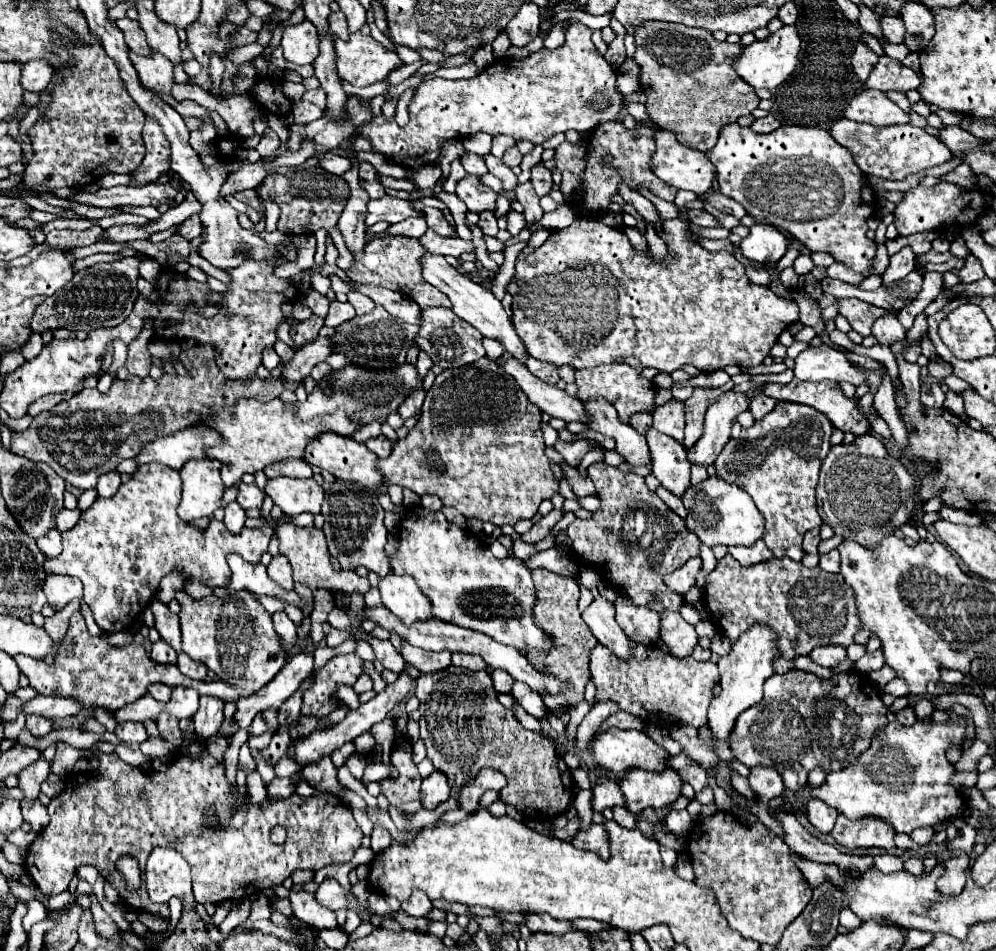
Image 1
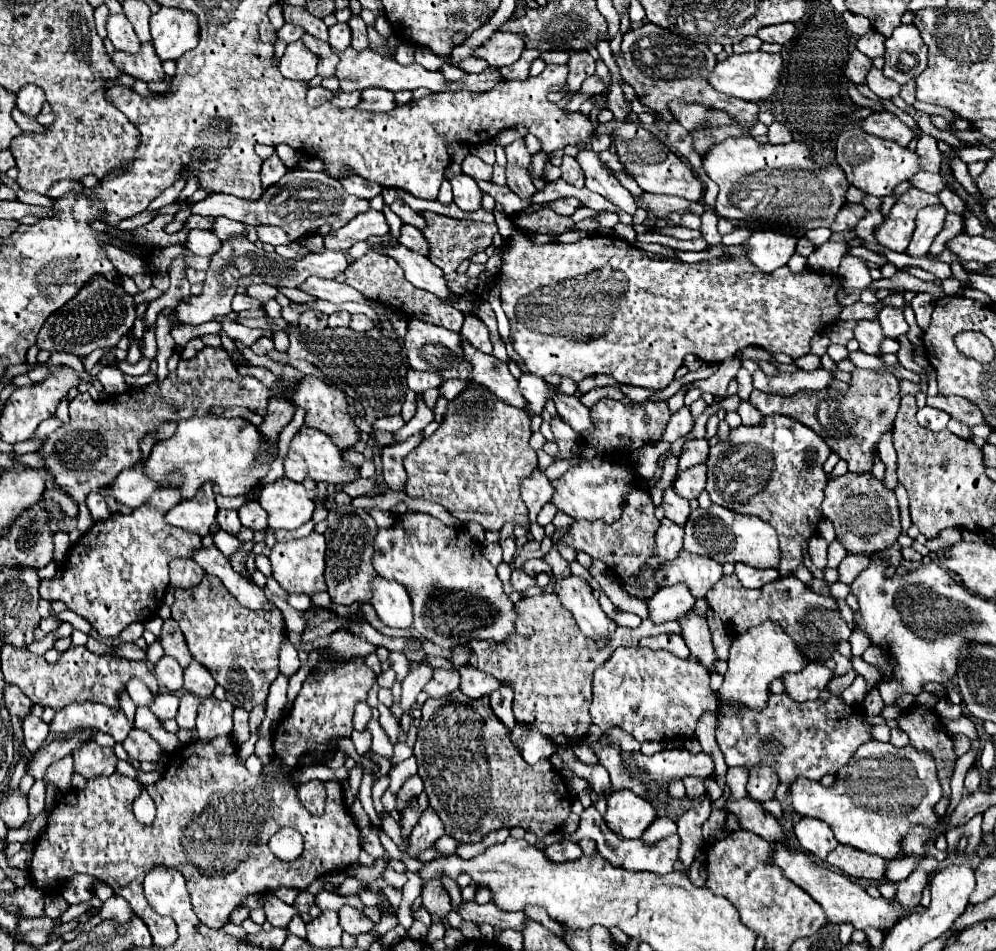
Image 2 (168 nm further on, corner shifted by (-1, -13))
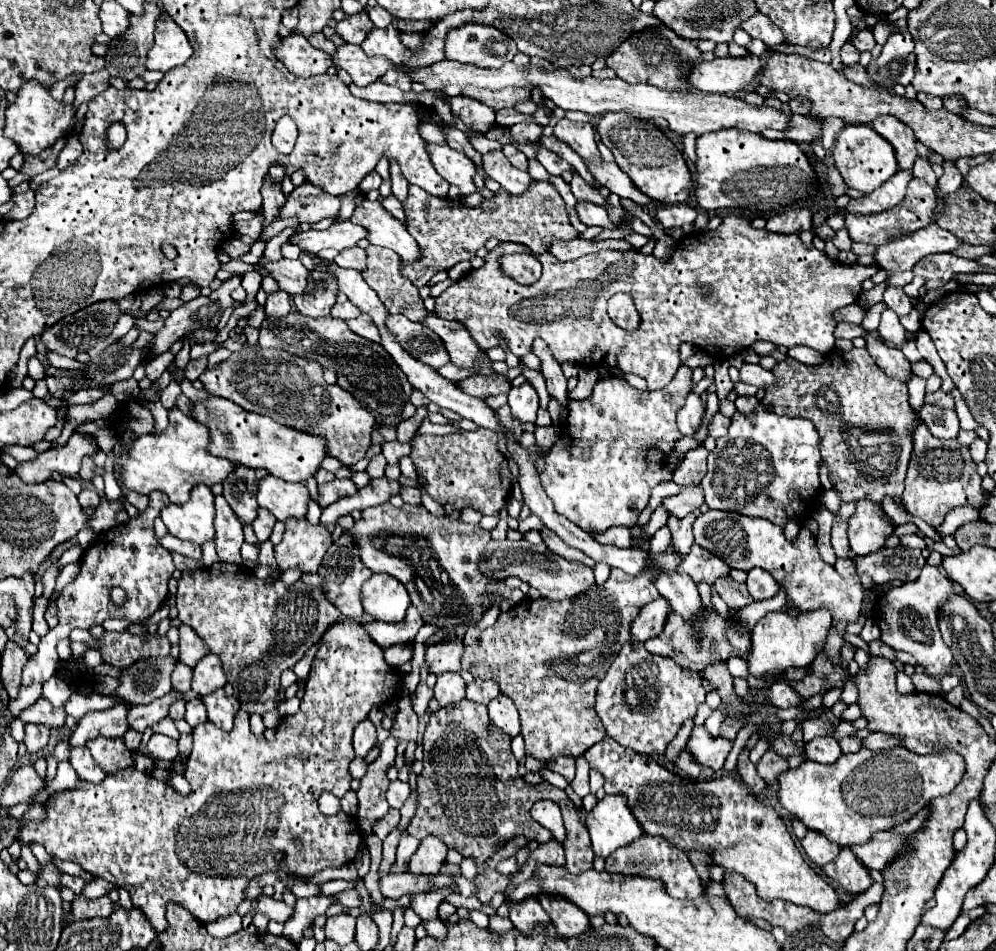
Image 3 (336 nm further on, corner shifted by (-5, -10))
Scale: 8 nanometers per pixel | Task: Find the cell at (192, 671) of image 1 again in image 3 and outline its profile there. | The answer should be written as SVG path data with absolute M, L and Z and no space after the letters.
M216 654L204 656L196 668L194 668L194 678L192 678L192 690L196 694L206 696L214 692L216 688L222 688L226 684L226 674L222 668L222 660Z

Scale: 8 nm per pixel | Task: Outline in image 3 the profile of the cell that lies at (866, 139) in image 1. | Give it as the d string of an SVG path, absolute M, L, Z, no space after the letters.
M866 124L846 126L836 138L836 144L832 148L832 158L834 158L834 166L838 168L838 172L842 174L844 182L846 182L846 186L860 190L862 194L874 192L890 176L894 176L898 172L898 164L894 160L894 148L890 148L890 144L886 144L886 140L882 140L882 136L878 136Z

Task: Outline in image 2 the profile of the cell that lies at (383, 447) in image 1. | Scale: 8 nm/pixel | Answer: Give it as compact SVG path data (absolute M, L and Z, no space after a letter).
M416 433L412 437L408 437L404 443L398 445L390 445L382 449L382 475L386 485L392 491L402 491L402 483L406 483L406 471L402 467L402 459L406 457L406 453L410 453L418 443L422 441L422 433Z

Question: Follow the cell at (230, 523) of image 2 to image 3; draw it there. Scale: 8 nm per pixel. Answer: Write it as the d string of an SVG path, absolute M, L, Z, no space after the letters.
M214 496L214 508L216 508L216 516L214 516L214 528L216 528L216 551L222 562L230 562L230 564L242 564L242 556L240 556L240 546L244 542L244 534L242 534L242 524L238 524L238 518L234 516L232 508L226 504L224 496Z

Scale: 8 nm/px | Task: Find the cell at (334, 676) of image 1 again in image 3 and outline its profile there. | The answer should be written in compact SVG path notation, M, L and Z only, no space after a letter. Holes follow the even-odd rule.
M344 618L340 622L334 622L326 634L322 636L320 640L320 648L316 652L316 658L312 662L312 670L310 670L310 678L306 682L306 694L300 702L300 710L294 714L294 716L286 716L282 720L282 724L278 726L278 732L276 732L276 738L272 742L268 742L264 736L254 736L252 730L250 730L250 724L248 724L248 718L250 714L240 710L236 714L236 724L230 732L224 732L222 728L206 722L206 724L200 724L198 728L194 728L194 750L190 754L190 764L186 764L186 774L188 776L188 782L192 786L192 792L190 796L180 796L176 790L170 790L170 788L158 788L158 780L152 778L150 774L144 774L136 768L126 768L122 772L116 772L116 774L108 774L106 780L102 784L90 784L90 782L84 782L80 780L78 786L74 790L64 790L64 792L56 792L48 798L46 802L46 820L42 822L24 822L22 826L22 832L20 832L20 840L22 842L38 842L46 848L48 854L60 858L60 860L70 860L70 862L76 862L82 870L90 872L92 876L96 878L104 878L104 880L110 880L114 884L118 884L120 888L128 890L130 892L130 898L132 898L132 904L134 908L142 910L146 914L146 918L150 920L150 924L154 924L156 932L162 932L166 928L166 906L170 902L174 904L180 904L184 906L192 916L196 916L200 922L208 924L208 922L214 922L216 918L220 916L226 916L226 914L232 914L236 912L238 904L244 900L244 888L248 886L248 882L258 876L258 874L264 874L264 872L274 872L276 868L282 866L284 872L292 874L292 876L312 876L324 868L338 868L338 866L344 866L348 862L352 862L356 858L356 852L360 848L360 842L362 842L362 836L360 836L360 830L358 830L358 824L356 820L352 820L346 812L338 812L334 816L322 816L320 810L318 810L318 798L322 792L332 792L336 798L342 798L348 790L350 790L350 782L352 782L352 776L350 776L350 762L354 760L354 746L352 746L352 734L354 734L354 728L368 718L370 710L374 706L380 706L380 704L386 704L390 700L396 700L400 696L400 672L396 668L392 668L386 660L384 660L384 650L374 644L374 640L368 638L368 634L364 632L364 624L358 622L358 620L350 620L350 618ZM290 840L298 840L298 844L294 842L290 846ZM282 854L282 862L276 862L276 856Z

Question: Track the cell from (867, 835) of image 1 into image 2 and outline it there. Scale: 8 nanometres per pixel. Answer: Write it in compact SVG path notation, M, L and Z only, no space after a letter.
M838 845L834 851L830 851L826 861L850 877L862 877L870 881L880 881L888 863L880 855L864 853L846 845Z

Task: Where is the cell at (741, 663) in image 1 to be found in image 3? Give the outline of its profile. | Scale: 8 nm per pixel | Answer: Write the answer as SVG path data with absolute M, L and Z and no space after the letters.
M826 608L802 612L798 616L786 610L766 614L752 630L752 650L748 656L748 670L752 676L762 676L774 668L806 668L814 660L814 652L826 642L828 630L832 626L832 614Z

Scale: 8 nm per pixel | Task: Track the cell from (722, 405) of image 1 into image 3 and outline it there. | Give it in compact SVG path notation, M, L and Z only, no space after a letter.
M682 488L682 492L678 496L664 498L662 504L670 516L684 518L686 514L694 512L696 508L700 508L704 504L704 492L702 492L702 488Z

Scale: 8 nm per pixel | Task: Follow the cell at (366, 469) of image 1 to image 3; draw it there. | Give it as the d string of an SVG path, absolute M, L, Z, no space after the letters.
M208 396L200 402L190 400L190 408L192 418L210 430L210 444L206 446L206 452L218 458L226 458L232 464L242 464L254 470L264 468L268 470L268 474L286 482L306 482L318 470L322 458L326 456L326 442L322 438L294 432L292 428L282 428L268 416L246 412L226 398Z

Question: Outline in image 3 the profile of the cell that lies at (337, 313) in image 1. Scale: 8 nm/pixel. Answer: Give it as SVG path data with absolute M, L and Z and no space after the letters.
M336 302L336 304L332 306L332 316L334 316L334 318L348 320L348 318L354 318L354 316L358 316L358 314L360 314L360 310L358 310L358 306L354 306L352 302Z

